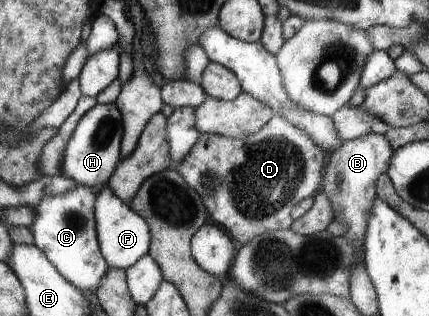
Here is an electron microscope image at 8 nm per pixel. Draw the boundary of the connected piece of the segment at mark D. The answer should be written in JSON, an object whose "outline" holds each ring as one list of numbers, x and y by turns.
{"outline":[[275,114,264,129,246,138,237,139,219,134,201,133,192,152,173,168,179,171,204,199,210,220,225,226,225,229,243,245,266,231,290,229,294,222,291,212,295,204,314,196,319,190,319,184,322,184,323,162,325,162,324,148,318,145,307,131]]}

